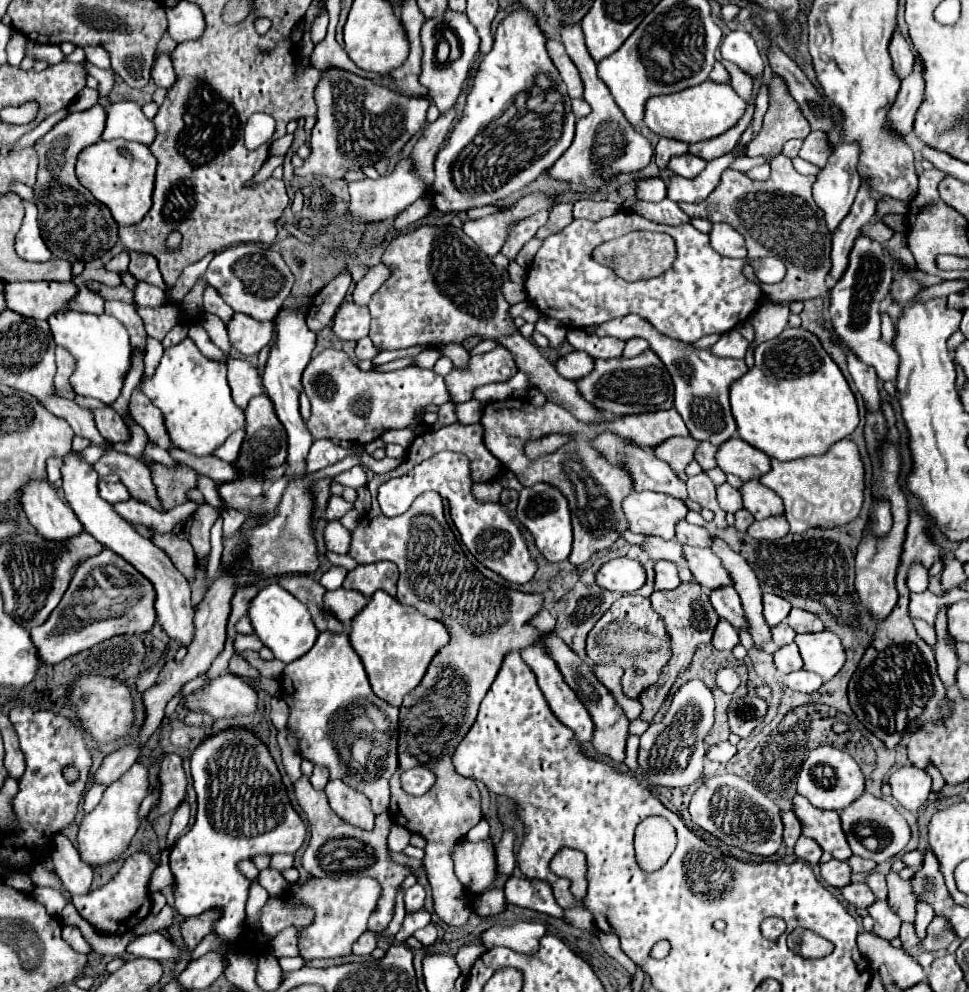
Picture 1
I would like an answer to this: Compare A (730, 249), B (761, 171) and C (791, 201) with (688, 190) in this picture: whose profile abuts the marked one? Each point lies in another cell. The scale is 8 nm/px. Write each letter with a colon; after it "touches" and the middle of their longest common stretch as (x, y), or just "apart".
A: apart
B: apart
C: touches (709, 193)

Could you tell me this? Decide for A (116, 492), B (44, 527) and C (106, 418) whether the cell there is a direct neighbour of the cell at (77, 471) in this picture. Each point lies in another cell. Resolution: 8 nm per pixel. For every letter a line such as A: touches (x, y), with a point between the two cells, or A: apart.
A: touches (101, 496)
B: touches (74, 513)
C: apart

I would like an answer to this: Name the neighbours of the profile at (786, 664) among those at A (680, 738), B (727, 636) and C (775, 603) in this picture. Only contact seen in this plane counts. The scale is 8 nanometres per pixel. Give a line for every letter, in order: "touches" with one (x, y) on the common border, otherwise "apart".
A: apart
B: apart
C: apart

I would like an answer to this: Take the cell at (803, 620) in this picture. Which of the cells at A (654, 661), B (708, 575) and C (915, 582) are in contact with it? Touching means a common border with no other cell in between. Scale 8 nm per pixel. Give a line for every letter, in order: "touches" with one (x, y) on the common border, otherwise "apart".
A: apart
B: apart
C: apart

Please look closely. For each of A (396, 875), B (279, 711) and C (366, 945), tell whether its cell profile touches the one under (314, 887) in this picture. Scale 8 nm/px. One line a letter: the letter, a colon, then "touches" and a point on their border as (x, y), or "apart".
A: touches (357, 876)
B: apart
C: touches (357, 939)

